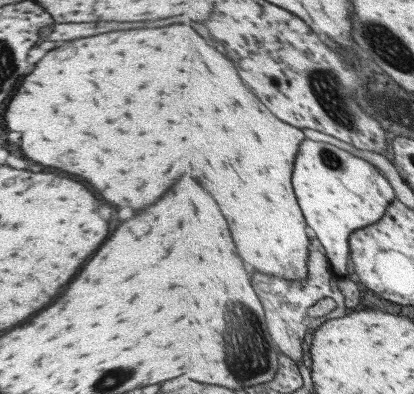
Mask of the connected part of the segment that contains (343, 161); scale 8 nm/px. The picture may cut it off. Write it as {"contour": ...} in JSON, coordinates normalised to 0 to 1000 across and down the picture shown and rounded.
{"contour":[[[758,353],[734,358],[725,419],[715,419],[715,490],[734,520],[744,566],[768,586],[768,607],[787,622],[783,637],[816,703],[841,698],[841,668],[850,657],[845,596],[918,563],[961,505],[954,475],[911,419],[836,378]]]}

